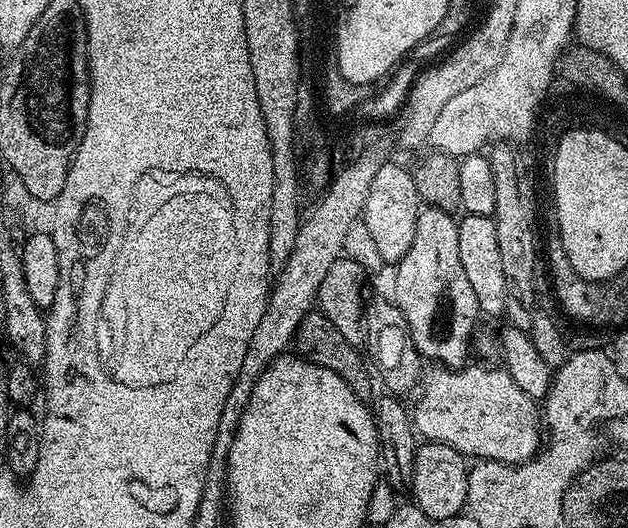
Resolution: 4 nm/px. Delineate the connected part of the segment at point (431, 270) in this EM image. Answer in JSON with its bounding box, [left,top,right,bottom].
[391,207,479,370]

